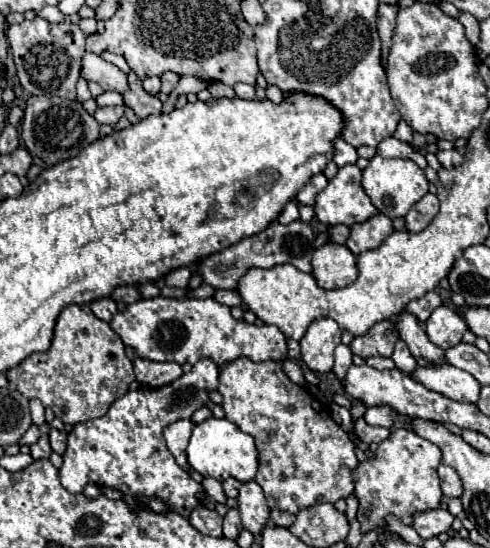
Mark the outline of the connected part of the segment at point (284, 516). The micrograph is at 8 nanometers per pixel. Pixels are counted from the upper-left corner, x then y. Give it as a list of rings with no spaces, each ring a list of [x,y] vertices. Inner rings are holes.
[[[276,508],[272,510],[272,516],[270,516],[270,522],[272,522],[272,524],[276,524],[276,526],[284,526],[284,528],[290,528],[294,520],[296,520],[294,514],[290,514],[290,512],[282,512],[282,510],[276,510]]]

